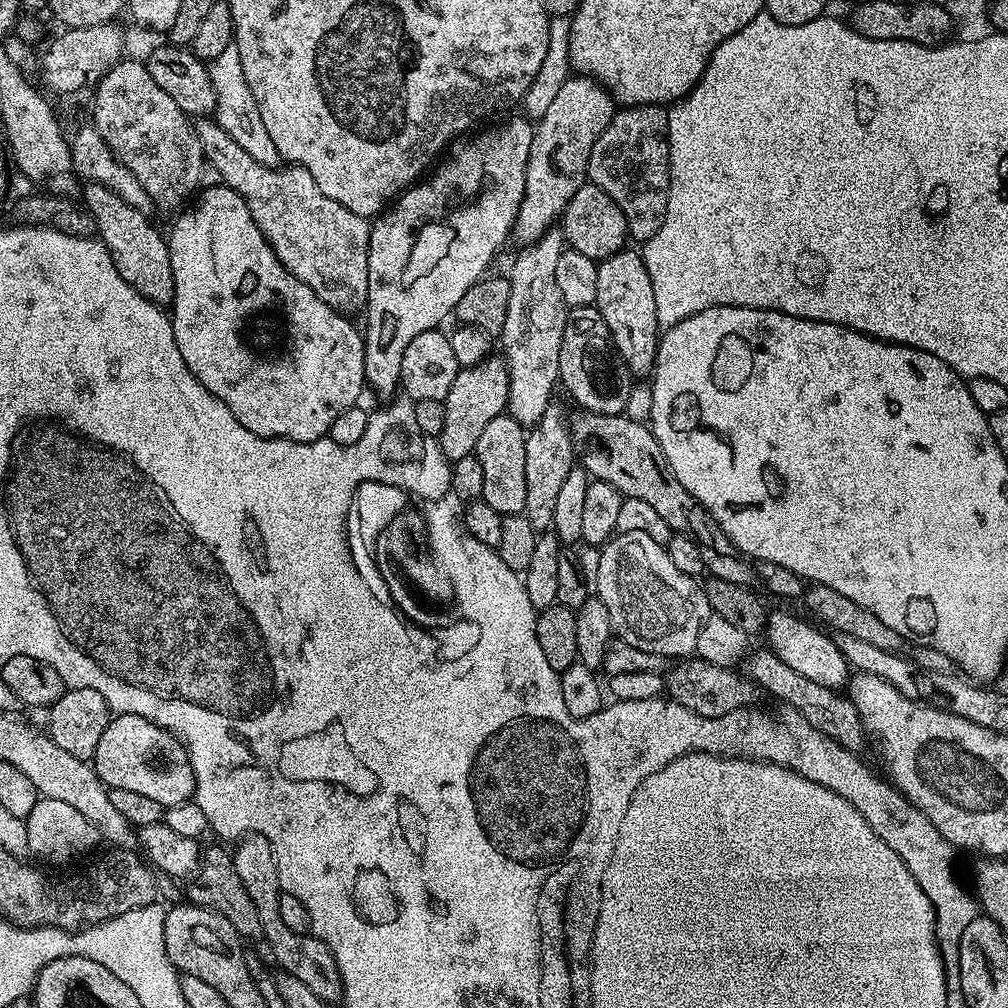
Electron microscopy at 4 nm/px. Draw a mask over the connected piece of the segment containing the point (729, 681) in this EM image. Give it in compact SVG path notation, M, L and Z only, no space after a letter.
M703 658L681 659L673 663L666 673L667 699L706 718L718 718L739 708L752 708L755 705L756 692L758 693L757 685L747 675L739 676L731 667Z

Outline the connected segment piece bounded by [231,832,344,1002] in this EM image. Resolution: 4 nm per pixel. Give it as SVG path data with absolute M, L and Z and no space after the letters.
M249 832L247 836L240 837L235 848L231 853L232 865L234 870L238 870L238 878L242 878L242 886L246 886L246 894L250 894L250 899L258 909L258 922L262 922L260 936L268 943L268 948L280 967L279 971L299 978L310 991L318 994L320 1000L339 1001L344 995L344 983L334 954L322 941L317 940L315 935L294 934L294 930L288 929L286 922L282 922L282 914L278 914L281 894L278 862L270 842L260 832Z

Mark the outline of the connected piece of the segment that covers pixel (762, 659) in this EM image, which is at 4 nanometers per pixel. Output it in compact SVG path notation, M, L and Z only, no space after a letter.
M770 650L763 651L756 653L753 651L747 657L747 675L763 691L765 688L766 691L786 703L784 705L789 709L802 714L802 718L806 718L806 722L810 722L810 726L814 726L814 730L822 730L822 734L834 738L834 742L838 742L843 748L849 748L850 751L859 753L860 747L863 746L864 739L866 739L866 733L863 724L860 723L860 716L856 713L854 702L837 689L818 686L818 682L797 674L791 666L786 666L786 662L782 662L782 658L778 658L778 654L774 654Z

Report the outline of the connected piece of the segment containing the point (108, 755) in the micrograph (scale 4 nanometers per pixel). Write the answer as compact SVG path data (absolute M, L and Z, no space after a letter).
M121 712L109 719L98 742L94 767L101 782L109 788L146 794L146 798L154 798L154 802L163 804L168 810L183 800L191 801L196 790L196 774L180 737L138 714Z

